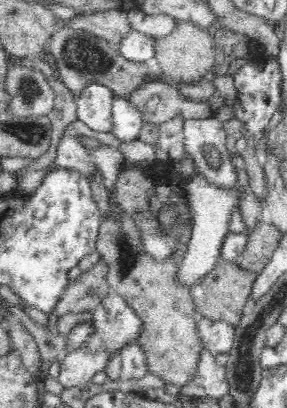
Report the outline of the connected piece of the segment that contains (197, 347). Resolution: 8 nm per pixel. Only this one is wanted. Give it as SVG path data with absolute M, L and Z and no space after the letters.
M144 170L128 171L128 176L124 176L123 171L119 172L109 202L117 202L122 214L119 219L114 215L102 218L97 252L108 263L107 281L111 292L122 296L134 314L142 319L144 336L138 345L145 355L145 370L167 383L184 387L194 380L203 350L197 334L197 315L190 287L178 286L174 280L178 270L177 259L158 262L145 254L140 243L141 234L133 226L131 214L136 206L136 196L140 196L144 188L148 188L148 175L144 175Z

